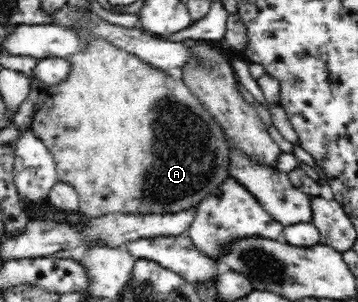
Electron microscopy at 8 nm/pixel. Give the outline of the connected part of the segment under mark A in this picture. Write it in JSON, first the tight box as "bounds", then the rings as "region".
{"bounds":[30,31,230,218],"region":[[[74,31],[79,34],[80,37],[82,37],[82,41],[86,41],[88,43],[88,46],[86,46],[86,50],[82,50],[82,52],[78,52],[78,54],[74,54],[74,56],[70,56],[70,61],[72,61],[72,72],[70,72],[70,76],[66,78],[65,82],[63,84],[58,84],[57,86],[52,86],[50,88],[47,88],[48,90],[48,97],[44,100],[44,104],[40,105],[38,110],[34,113],[33,119],[30,124],[30,128],[34,133],[36,133],[36,136],[38,136],[39,139],[42,139],[44,141],[44,144],[46,144],[46,147],[50,149],[50,153],[52,153],[52,157],[54,157],[54,162],[57,166],[57,177],[58,181],[62,181],[65,183],[70,183],[72,187],[74,187],[74,190],[79,194],[79,210],[82,212],[82,214],[88,215],[90,218],[100,218],[100,216],[108,216],[112,213],[122,213],[122,214],[129,214],[129,215],[149,215],[149,214],[162,214],[162,213],[168,213],[168,212],[180,212],[180,210],[184,210],[184,208],[188,207],[196,207],[197,204],[200,204],[202,200],[206,198],[206,195],[212,194],[217,186],[224,182],[229,177],[228,171],[227,171],[227,158],[229,155],[230,147],[228,147],[228,143],[225,142],[226,136],[225,132],[222,130],[222,127],[206,112],[206,109],[200,105],[200,101],[188,91],[188,86],[184,84],[184,80],[176,80],[173,77],[170,77],[169,75],[166,75],[162,71],[162,69],[158,69],[155,67],[152,67],[150,64],[140,60],[137,56],[134,56],[133,54],[130,54],[129,52],[124,52],[123,50],[120,50],[119,48],[116,48],[113,44],[110,44],[109,42],[106,42],[105,40],[100,40],[99,38],[94,38],[90,33],[86,33],[86,31]]]}

